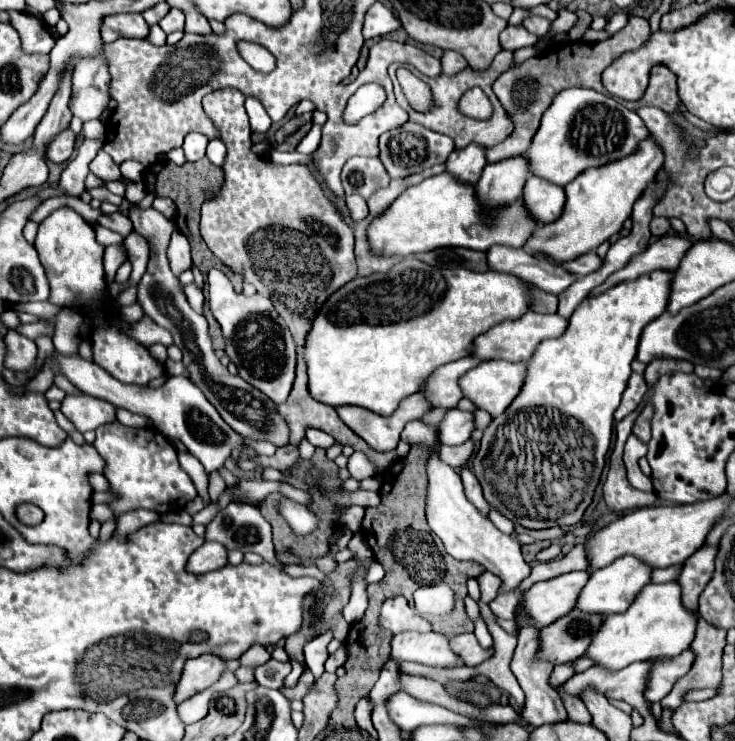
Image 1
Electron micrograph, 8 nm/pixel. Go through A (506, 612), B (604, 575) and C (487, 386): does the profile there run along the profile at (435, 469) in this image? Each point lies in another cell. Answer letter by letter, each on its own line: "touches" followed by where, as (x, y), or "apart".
A: touches (510, 591)
B: apart
C: apart

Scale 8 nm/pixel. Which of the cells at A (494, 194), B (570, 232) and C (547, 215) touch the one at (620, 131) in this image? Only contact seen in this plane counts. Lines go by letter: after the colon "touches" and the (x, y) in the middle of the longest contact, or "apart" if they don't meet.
A: touches (528, 163)
B: touches (606, 163)
C: touches (547, 179)

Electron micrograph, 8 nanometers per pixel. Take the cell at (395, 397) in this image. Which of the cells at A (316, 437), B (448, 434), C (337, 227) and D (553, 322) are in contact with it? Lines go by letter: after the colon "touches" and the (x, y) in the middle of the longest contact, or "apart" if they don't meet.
A: apart
B: apart
C: touches (305, 346)
D: touches (496, 325)

